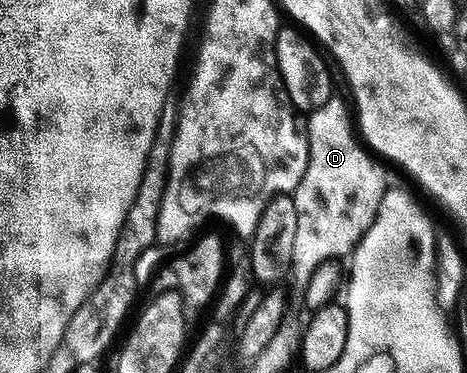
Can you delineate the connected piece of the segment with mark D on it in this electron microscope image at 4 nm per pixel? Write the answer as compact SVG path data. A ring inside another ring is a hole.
M333 98L329 102L325 102L325 104L317 110L308 113L305 120L305 131L307 134L307 141L309 142L309 162L306 164L305 174L302 175L301 182L293 193L295 205L297 206L297 229L296 237L293 238L293 254L291 255L291 262L289 265L289 276L292 276L294 284L298 287L297 290L301 292L306 290L309 279L313 276L313 270L315 270L317 266L328 263L332 258L339 258L335 256L343 256L346 252L348 255L348 253L354 249L355 245L358 244L359 239L369 230L369 226L373 226L373 222L377 218L377 206L381 206L381 198L385 198L385 194L389 187L387 172L382 168L384 165L361 143L360 137L357 135L356 125L353 123L352 109L349 107L348 101L346 99L344 100L345 101L339 100L339 98Z

